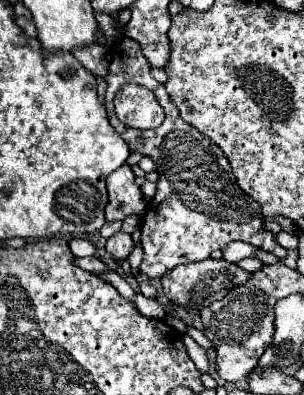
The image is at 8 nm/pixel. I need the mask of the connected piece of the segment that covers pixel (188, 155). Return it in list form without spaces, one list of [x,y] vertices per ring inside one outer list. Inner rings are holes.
[[[123,37],[117,45],[111,47],[111,65],[107,75],[107,113],[111,125],[129,145],[129,149],[143,151],[143,155],[149,155],[157,163],[157,193],[147,203],[141,223],[141,245],[145,249],[145,257],[139,267],[141,273],[145,273],[149,279],[157,279],[177,265],[203,261],[213,251],[223,249],[231,241],[255,243],[255,247],[263,251],[275,251],[277,241],[275,235],[263,227],[259,203],[239,189],[223,151],[193,125],[181,119],[163,83],[157,83],[149,75],[149,61],[145,55],[141,55],[139,43],[129,37]],[[127,83],[143,85],[155,93],[159,105],[165,111],[165,121],[161,127],[137,131],[125,127],[117,119],[113,99],[117,89]]]

